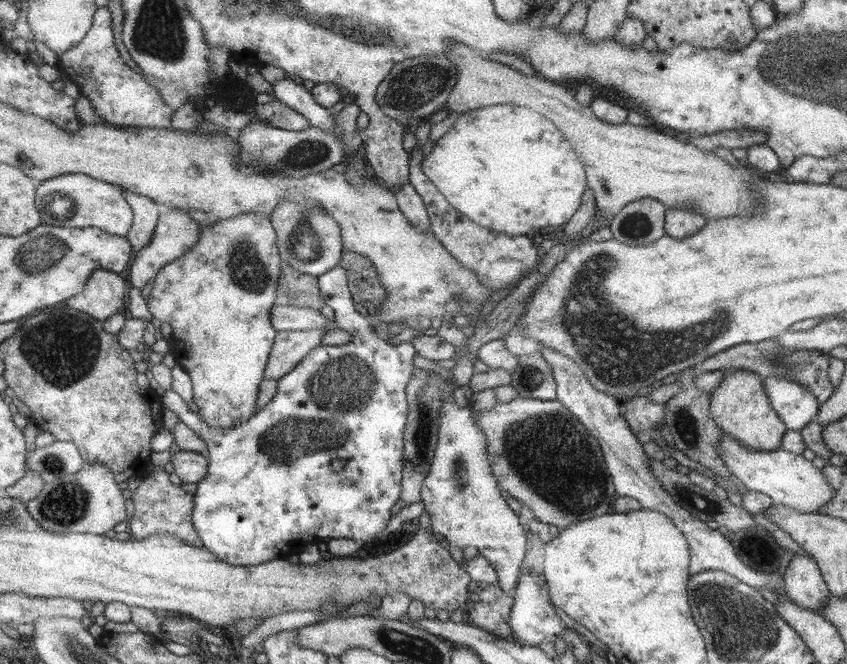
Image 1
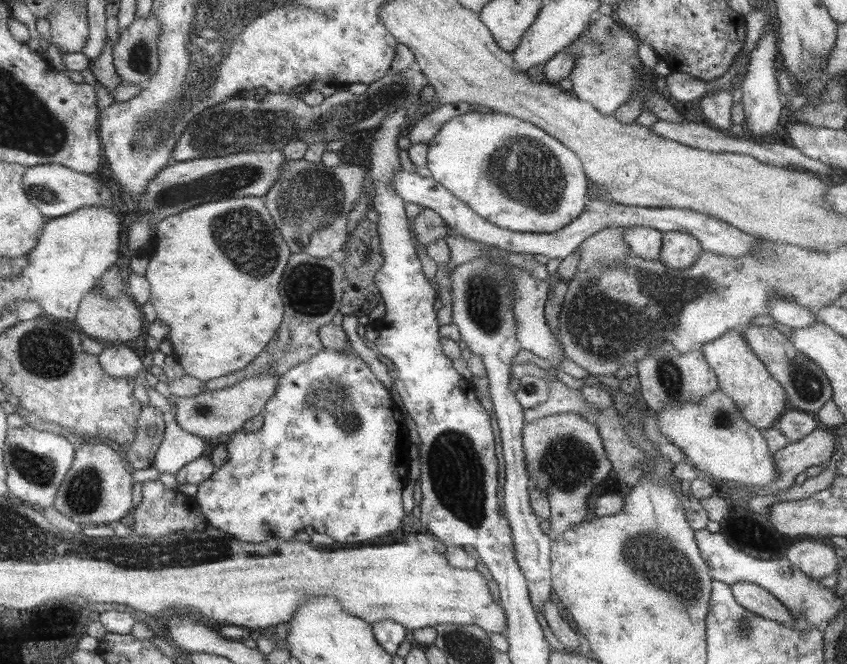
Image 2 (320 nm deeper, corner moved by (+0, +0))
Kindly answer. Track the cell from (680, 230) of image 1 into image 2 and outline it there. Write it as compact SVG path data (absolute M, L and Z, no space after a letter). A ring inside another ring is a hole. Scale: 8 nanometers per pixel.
M687 231L662 233L658 259L673 270L689 268L703 252Z

